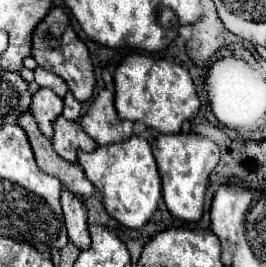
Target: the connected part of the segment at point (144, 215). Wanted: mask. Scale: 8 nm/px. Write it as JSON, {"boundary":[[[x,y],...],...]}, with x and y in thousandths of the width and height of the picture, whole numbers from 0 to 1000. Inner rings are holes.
{"boundary":[[[504,506],[459,536],[376,543],[338,573],[301,566],[293,610],[308,618],[338,685],[383,730],[383,760],[398,790],[459,843],[489,858],[526,858],[586,790],[602,723],[602,648],[586,625],[586,596],[549,521]]]}

